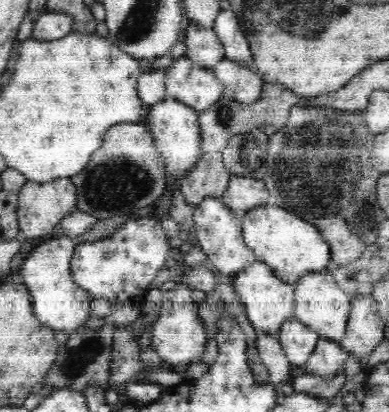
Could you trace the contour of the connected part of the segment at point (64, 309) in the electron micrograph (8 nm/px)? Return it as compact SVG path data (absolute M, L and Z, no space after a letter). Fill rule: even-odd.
M60 236L35 243L32 251L20 265L20 277L17 279L30 291L36 318L44 326L52 328L55 332L62 330L68 336L85 327L86 320L92 318L92 295L86 289L78 287L70 273L70 260L74 256L76 246L72 238Z

